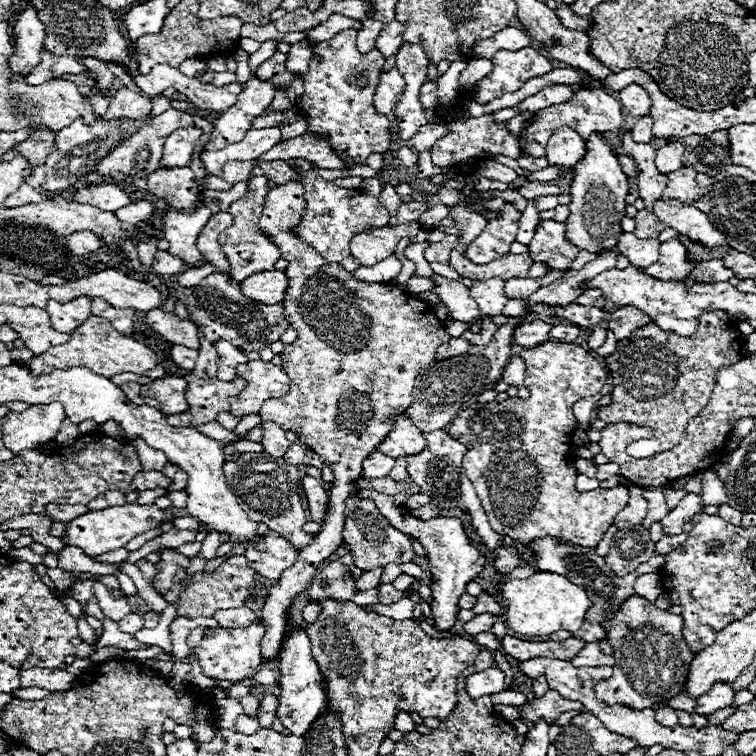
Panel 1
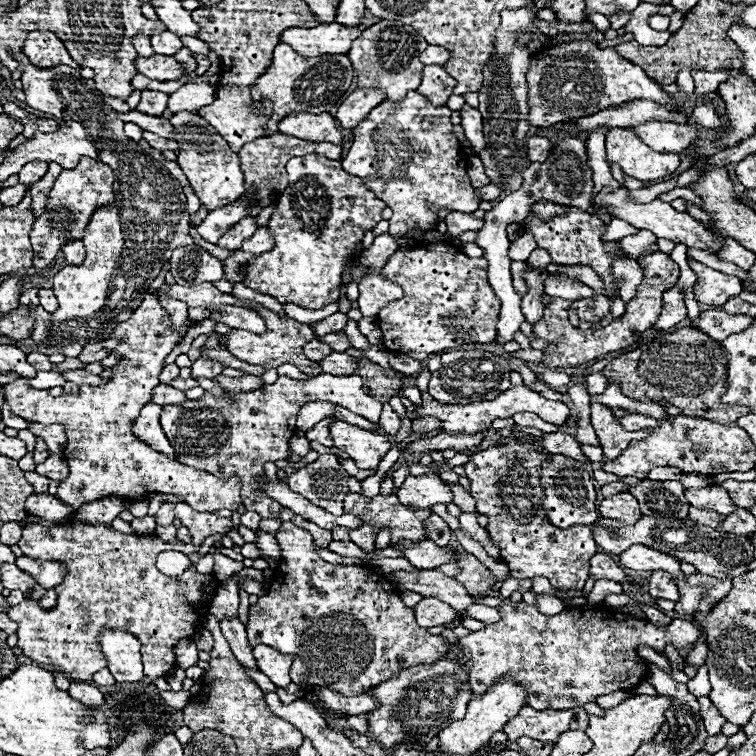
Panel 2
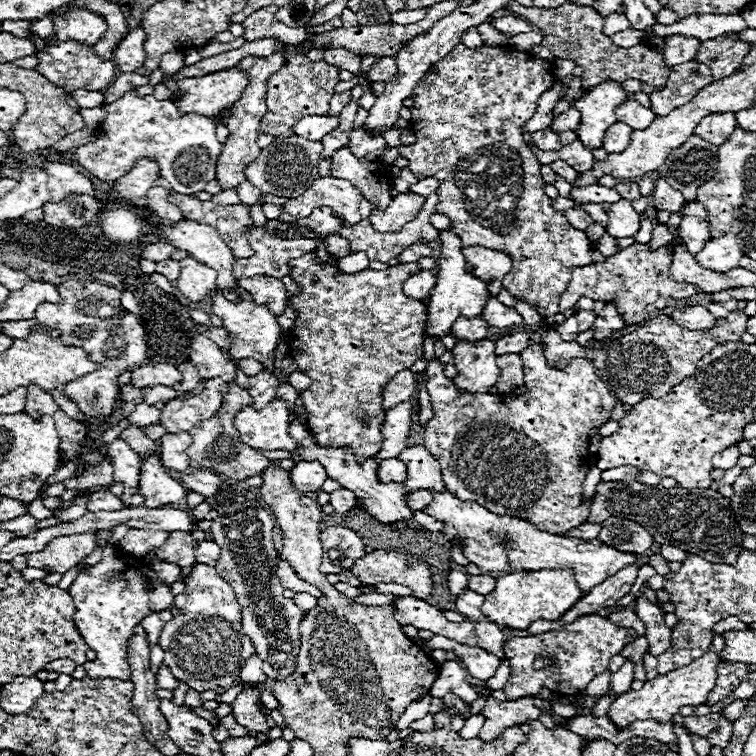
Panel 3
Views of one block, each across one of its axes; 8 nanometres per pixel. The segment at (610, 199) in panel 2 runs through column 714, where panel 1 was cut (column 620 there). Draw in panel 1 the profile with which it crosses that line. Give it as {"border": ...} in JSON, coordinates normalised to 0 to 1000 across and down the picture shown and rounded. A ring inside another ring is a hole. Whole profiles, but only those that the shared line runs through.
{"border":[[[823,307],[815,325],[817,325],[820,336],[825,336],[833,344],[833,349],[839,349],[844,357],[865,349],[873,339],[870,336],[870,328],[873,328],[870,315],[849,317],[849,315],[841,315],[836,307]]]}

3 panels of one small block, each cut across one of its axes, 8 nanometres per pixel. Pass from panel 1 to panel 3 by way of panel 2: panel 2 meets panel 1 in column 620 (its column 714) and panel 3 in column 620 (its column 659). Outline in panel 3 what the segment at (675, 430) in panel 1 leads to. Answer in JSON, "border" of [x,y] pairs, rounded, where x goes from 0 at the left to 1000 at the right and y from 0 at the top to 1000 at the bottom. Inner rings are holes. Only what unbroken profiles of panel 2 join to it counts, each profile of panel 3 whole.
{"border":[[[974,410],[966,413],[963,421],[952,421],[950,429],[939,437],[910,437],[905,431],[897,431],[886,418],[870,415],[836,442],[804,452],[802,460],[770,460],[762,450],[746,452],[735,437],[720,439],[714,444],[714,455],[720,458],[720,474],[725,484],[735,489],[743,489],[754,474],[783,476],[791,489],[802,489],[802,505],[812,516],[812,524],[823,534],[839,537],[854,524],[873,526],[876,521],[881,521],[881,516],[886,516],[886,511],[894,511],[897,505],[902,505],[902,500],[913,497],[921,489],[921,479],[947,455],[979,450],[979,444],[987,439],[987,423],[989,418]]]}

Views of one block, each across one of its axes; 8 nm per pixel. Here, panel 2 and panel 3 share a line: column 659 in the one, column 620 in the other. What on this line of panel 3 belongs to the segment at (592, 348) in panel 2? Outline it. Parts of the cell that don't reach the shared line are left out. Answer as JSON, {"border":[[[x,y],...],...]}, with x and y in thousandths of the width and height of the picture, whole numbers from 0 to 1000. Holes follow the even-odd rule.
{"border":[[[836,323],[817,336],[802,341],[802,347],[791,347],[786,352],[759,354],[759,362],[751,373],[749,389],[741,394],[741,413],[757,407],[767,392],[778,392],[783,397],[812,399],[815,413],[823,418],[828,431],[844,431],[854,426],[865,413],[894,405],[902,394],[913,394],[923,389],[923,381],[910,373],[897,373],[886,362],[889,349],[889,323],[873,325],[862,331],[857,323]]]}

